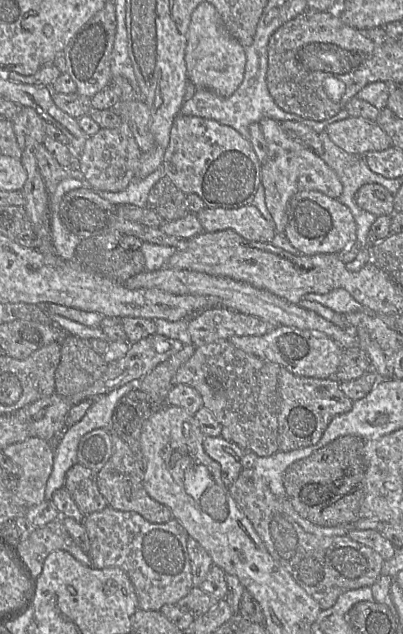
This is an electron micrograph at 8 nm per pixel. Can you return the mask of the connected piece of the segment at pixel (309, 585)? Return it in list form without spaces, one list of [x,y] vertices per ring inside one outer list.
[[[242,469],[238,478],[228,487],[228,493],[238,508],[251,521],[272,558],[278,562],[305,590],[322,610],[332,607],[338,597],[349,590],[372,586],[381,576],[384,563],[382,556],[374,549],[354,541],[348,535],[322,537],[306,532],[283,508],[281,501],[270,490],[266,481],[253,469]]]

